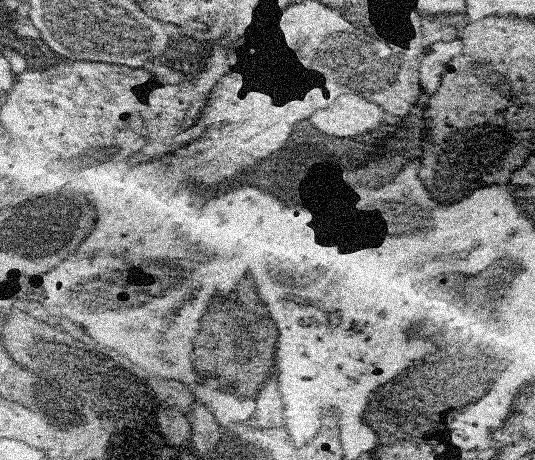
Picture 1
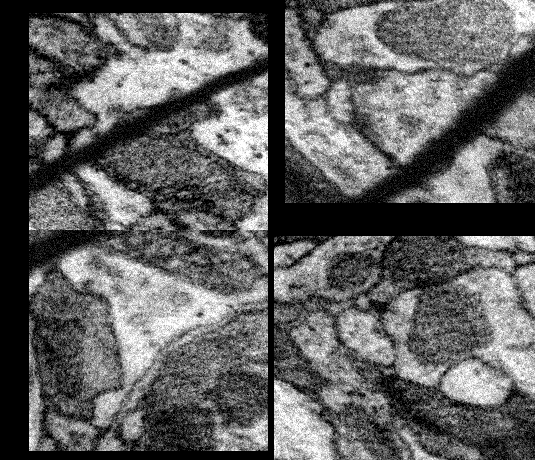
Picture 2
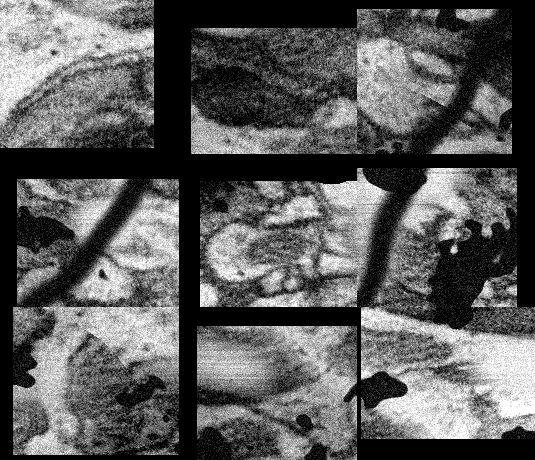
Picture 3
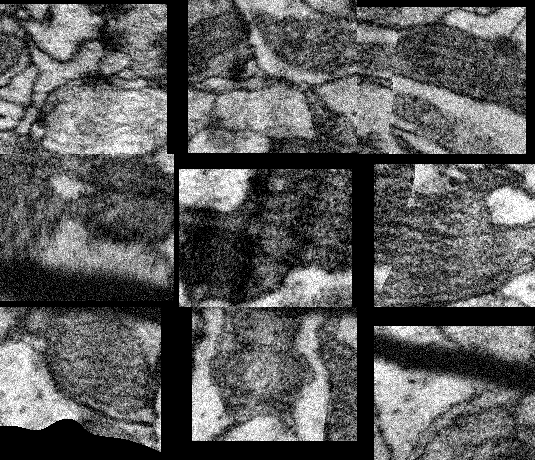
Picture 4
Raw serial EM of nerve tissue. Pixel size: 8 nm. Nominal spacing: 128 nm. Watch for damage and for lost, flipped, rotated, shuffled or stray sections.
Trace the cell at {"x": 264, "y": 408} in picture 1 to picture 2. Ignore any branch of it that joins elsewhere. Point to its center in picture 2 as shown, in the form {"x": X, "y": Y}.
{"x": 78, "y": 441}

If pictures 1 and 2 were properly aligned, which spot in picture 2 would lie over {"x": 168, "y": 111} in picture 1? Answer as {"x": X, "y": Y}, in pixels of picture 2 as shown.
{"x": 374, "y": 107}

